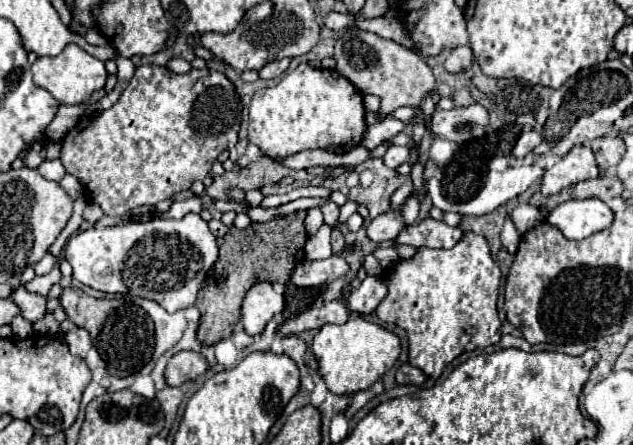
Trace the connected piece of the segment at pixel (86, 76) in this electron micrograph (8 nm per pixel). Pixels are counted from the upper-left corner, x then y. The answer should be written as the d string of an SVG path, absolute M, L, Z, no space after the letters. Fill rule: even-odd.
M69 43L55 57L37 57L37 61L31 65L31 71L33 71L33 83L47 89L61 105L85 103L93 91L105 87L105 79L107 79L105 63L73 43Z

